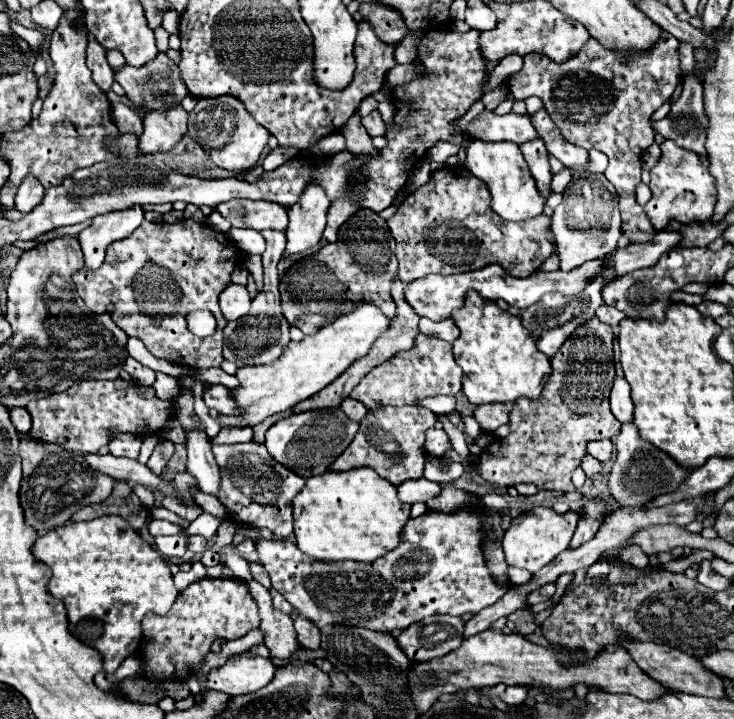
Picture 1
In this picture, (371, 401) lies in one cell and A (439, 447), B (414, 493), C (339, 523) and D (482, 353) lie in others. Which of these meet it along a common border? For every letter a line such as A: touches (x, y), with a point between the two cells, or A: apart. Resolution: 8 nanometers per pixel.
A: apart
B: apart
C: apart
D: touches (459, 367)

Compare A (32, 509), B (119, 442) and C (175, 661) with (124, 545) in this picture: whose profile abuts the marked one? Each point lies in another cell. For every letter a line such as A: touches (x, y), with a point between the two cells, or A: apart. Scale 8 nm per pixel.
A: touches (54, 529)
B: apart
C: touches (155, 613)

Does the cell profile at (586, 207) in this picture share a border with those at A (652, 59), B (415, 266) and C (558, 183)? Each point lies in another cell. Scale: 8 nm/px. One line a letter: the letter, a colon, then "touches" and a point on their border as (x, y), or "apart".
A: touches (618, 200)
B: touches (550, 225)
C: touches (568, 183)

